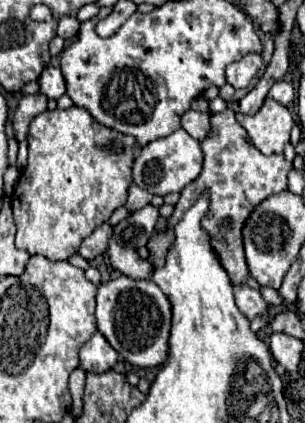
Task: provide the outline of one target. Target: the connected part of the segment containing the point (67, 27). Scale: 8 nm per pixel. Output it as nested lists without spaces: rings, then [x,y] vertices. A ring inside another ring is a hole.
[[[64,16],[64,18],[58,22],[56,34],[58,34],[60,38],[64,38],[64,40],[70,40],[70,38],[74,38],[74,36],[78,34],[78,30],[80,30],[80,22],[78,22],[76,18],[72,18],[72,16]]]

